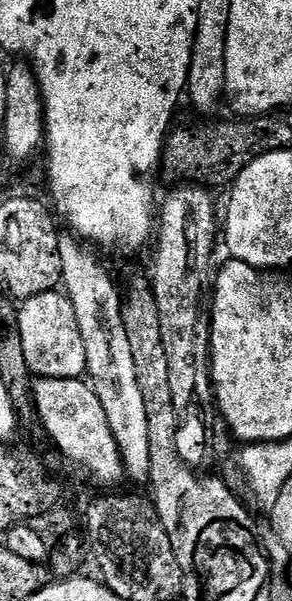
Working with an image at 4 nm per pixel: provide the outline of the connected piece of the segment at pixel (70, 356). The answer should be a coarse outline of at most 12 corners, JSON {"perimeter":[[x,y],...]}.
{"perimeter":[[39,292],[16,330],[33,377],[79,380],[86,343],[65,293]]}

